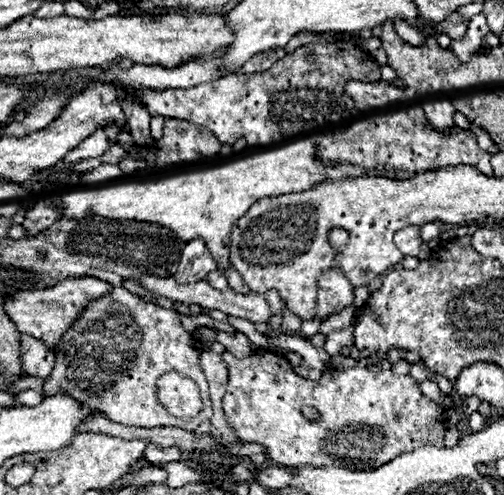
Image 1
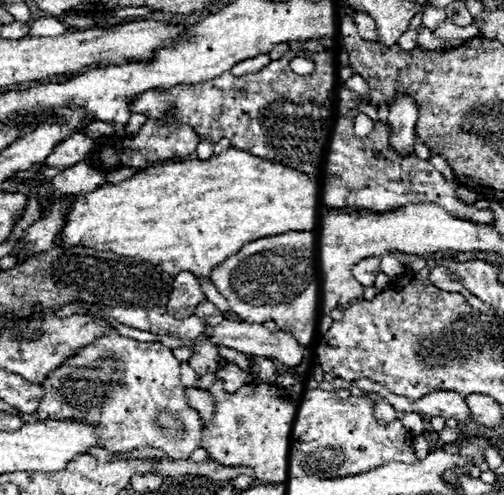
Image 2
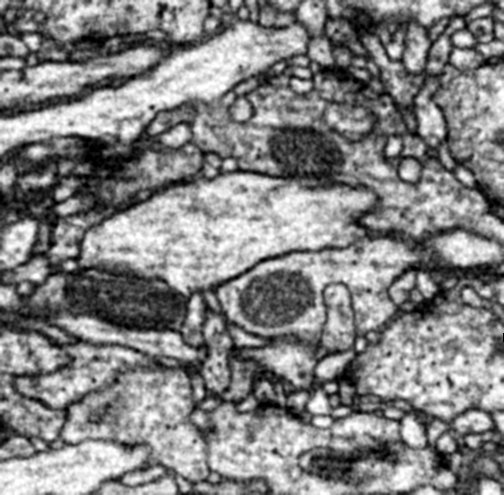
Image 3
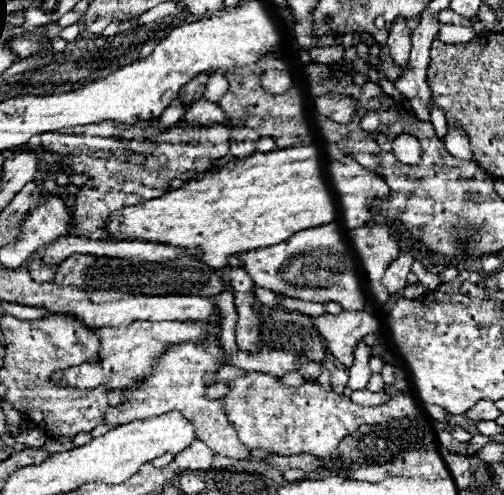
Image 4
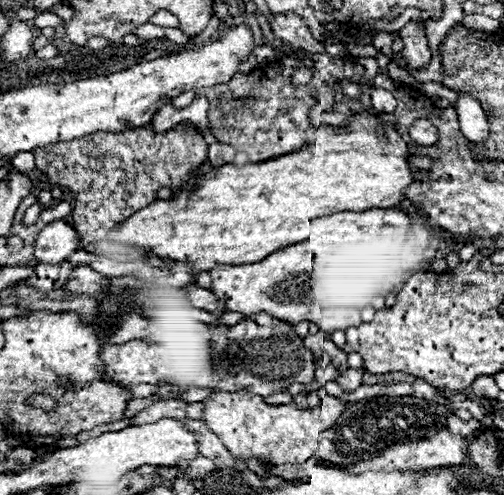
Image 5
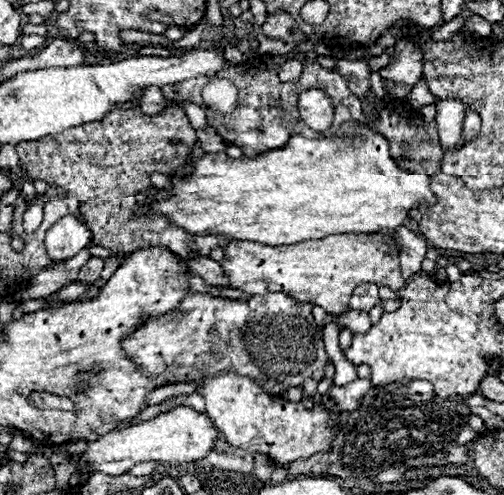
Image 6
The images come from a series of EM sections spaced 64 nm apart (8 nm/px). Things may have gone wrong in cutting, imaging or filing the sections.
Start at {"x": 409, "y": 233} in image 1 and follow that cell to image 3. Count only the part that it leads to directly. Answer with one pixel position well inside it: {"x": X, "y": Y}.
{"x": 400, "y": 292}

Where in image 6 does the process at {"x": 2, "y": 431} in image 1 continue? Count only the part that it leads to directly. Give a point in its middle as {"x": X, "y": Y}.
{"x": 183, "y": 435}

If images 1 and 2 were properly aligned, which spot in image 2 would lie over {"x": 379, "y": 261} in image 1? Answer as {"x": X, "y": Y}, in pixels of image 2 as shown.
{"x": 339, "y": 296}

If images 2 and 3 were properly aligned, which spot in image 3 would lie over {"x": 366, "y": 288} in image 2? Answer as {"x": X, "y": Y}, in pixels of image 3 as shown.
{"x": 402, "y": 309}

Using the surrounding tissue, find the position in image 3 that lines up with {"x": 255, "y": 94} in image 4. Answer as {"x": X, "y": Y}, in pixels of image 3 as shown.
{"x": 222, "y": 120}

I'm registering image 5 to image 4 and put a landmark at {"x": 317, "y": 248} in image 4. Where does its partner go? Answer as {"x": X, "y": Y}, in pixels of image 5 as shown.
{"x": 297, "y": 266}

